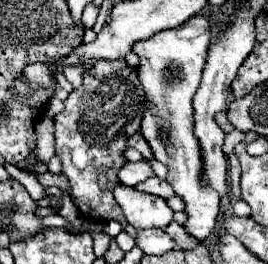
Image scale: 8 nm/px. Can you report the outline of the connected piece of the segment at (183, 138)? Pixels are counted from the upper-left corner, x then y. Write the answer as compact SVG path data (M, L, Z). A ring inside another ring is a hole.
M194 16L194 20L188 20L186 24L182 24L182 28L158 32L154 40L134 44L134 52L140 56L138 76L148 98L140 132L146 136L150 148L154 148L154 158L168 168L168 182L172 184L174 192L184 198L184 210L188 214L184 228L198 240L204 240L212 232L216 216L220 212L220 196L212 188L202 188L198 184L198 172L202 172L202 158L198 140L192 132L192 96L200 84L208 44L210 22L206 16Z

